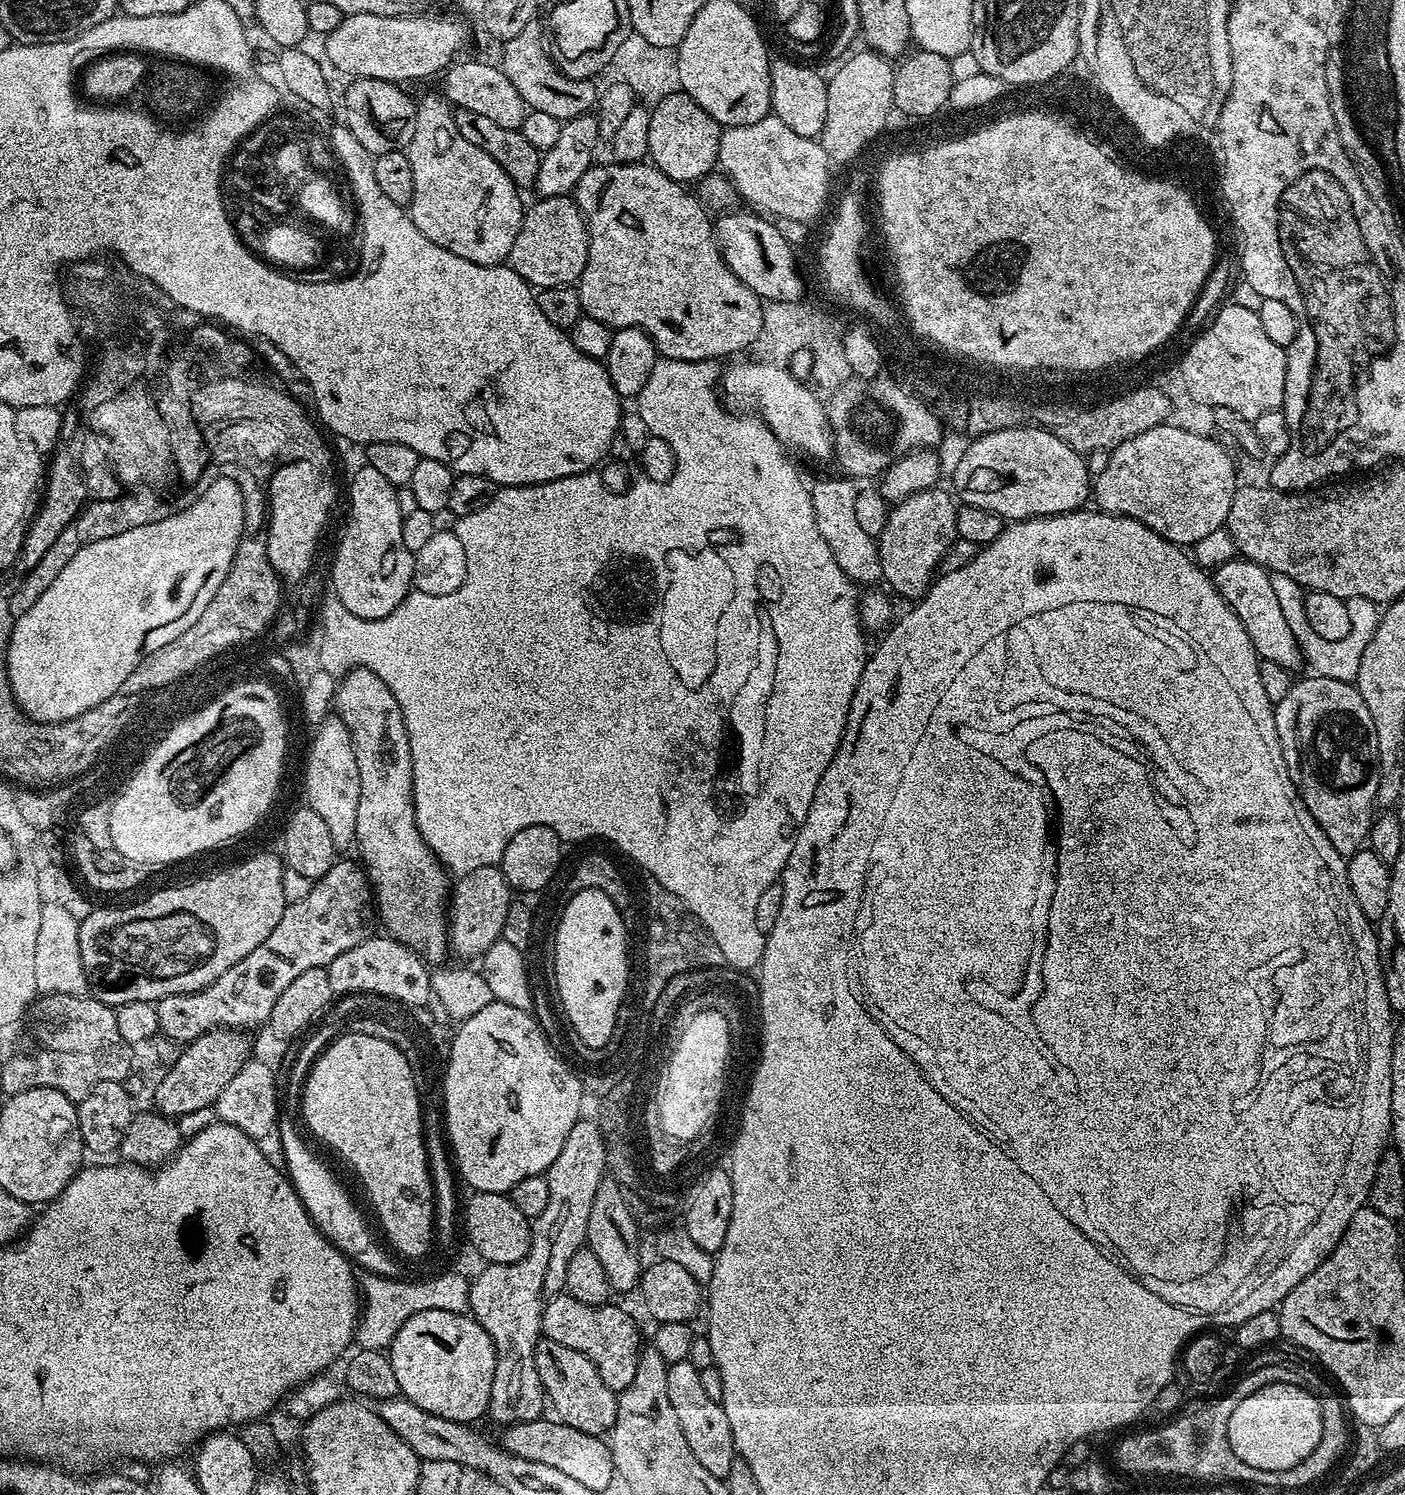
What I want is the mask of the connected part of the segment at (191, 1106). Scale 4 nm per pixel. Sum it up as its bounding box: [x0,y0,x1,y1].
[154,1028,253,1118]

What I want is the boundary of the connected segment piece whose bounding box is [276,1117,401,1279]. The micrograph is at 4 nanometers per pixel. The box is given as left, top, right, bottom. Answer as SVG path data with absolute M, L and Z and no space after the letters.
M281 1117L277 1123L276 1134L277 1137L280 1136L280 1146L286 1162L285 1173L319 1231L359 1269L362 1267L363 1271L371 1275L385 1276L388 1279L397 1277L401 1273L397 1262L374 1238L365 1218L345 1188L330 1173L329 1168L312 1151L308 1150L305 1142L296 1132L293 1122Z

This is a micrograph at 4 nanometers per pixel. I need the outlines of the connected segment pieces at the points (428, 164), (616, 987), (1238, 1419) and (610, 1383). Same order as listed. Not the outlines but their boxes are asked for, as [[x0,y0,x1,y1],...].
[[406,95,526,266],[551,890,630,1050],[1229,1383,1326,1470],[541,1295,642,1394]]

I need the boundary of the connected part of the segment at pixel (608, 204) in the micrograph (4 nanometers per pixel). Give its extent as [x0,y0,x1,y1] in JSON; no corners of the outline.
[574,162,762,361]

